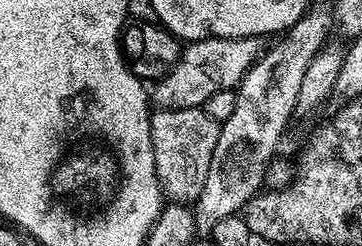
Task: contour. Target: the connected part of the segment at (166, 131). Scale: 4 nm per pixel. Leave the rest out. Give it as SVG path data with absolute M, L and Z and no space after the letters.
M198 107L196 109L157 109L156 112L150 116L149 122L151 123L151 147L155 155L155 171L157 178L161 184L161 192L170 202L196 202L197 196L203 191L203 183L207 183L207 171L211 171L211 159L215 155L215 145L219 140L221 126L215 119L211 119L211 115L207 115L204 108Z

